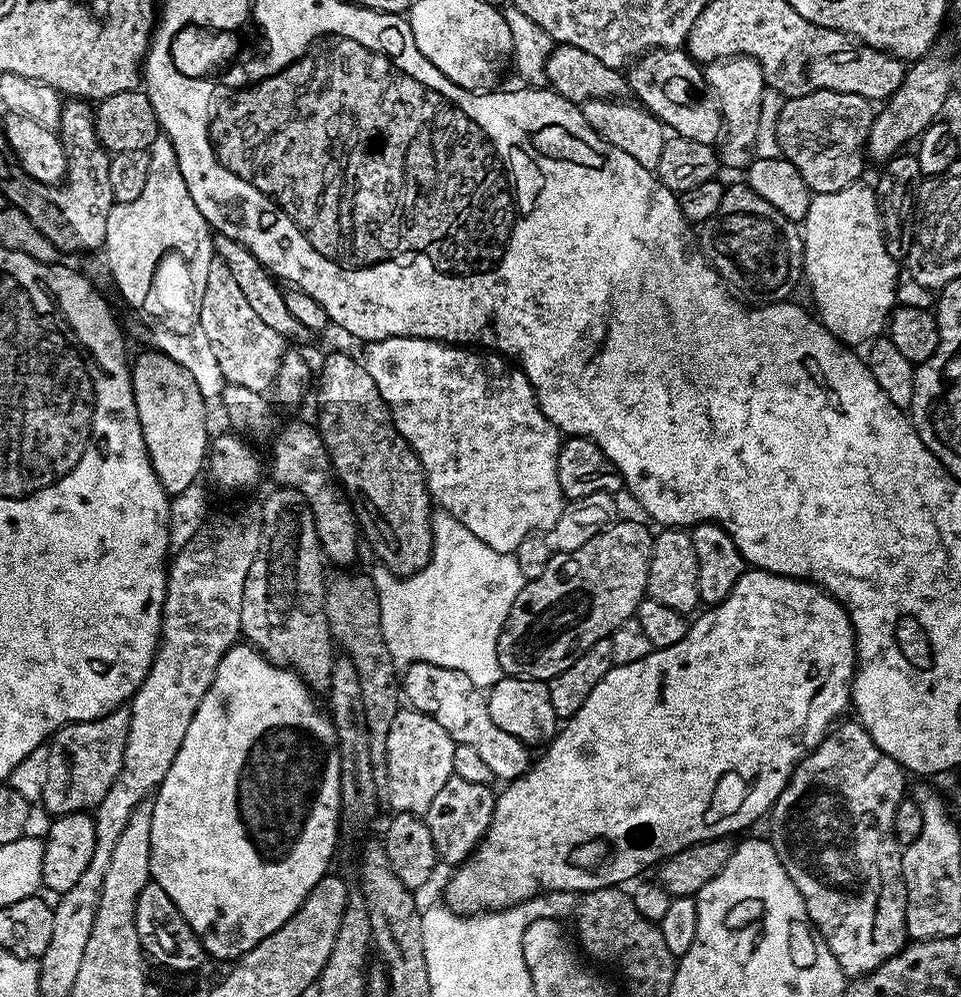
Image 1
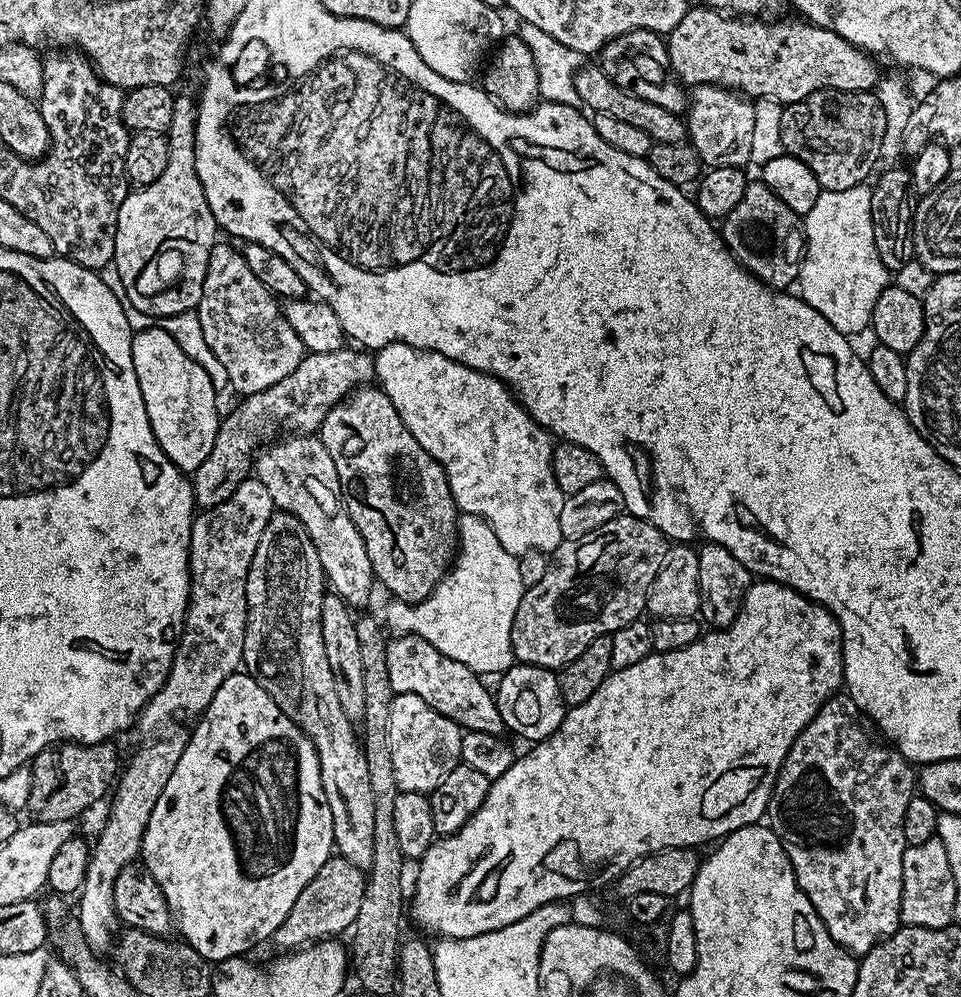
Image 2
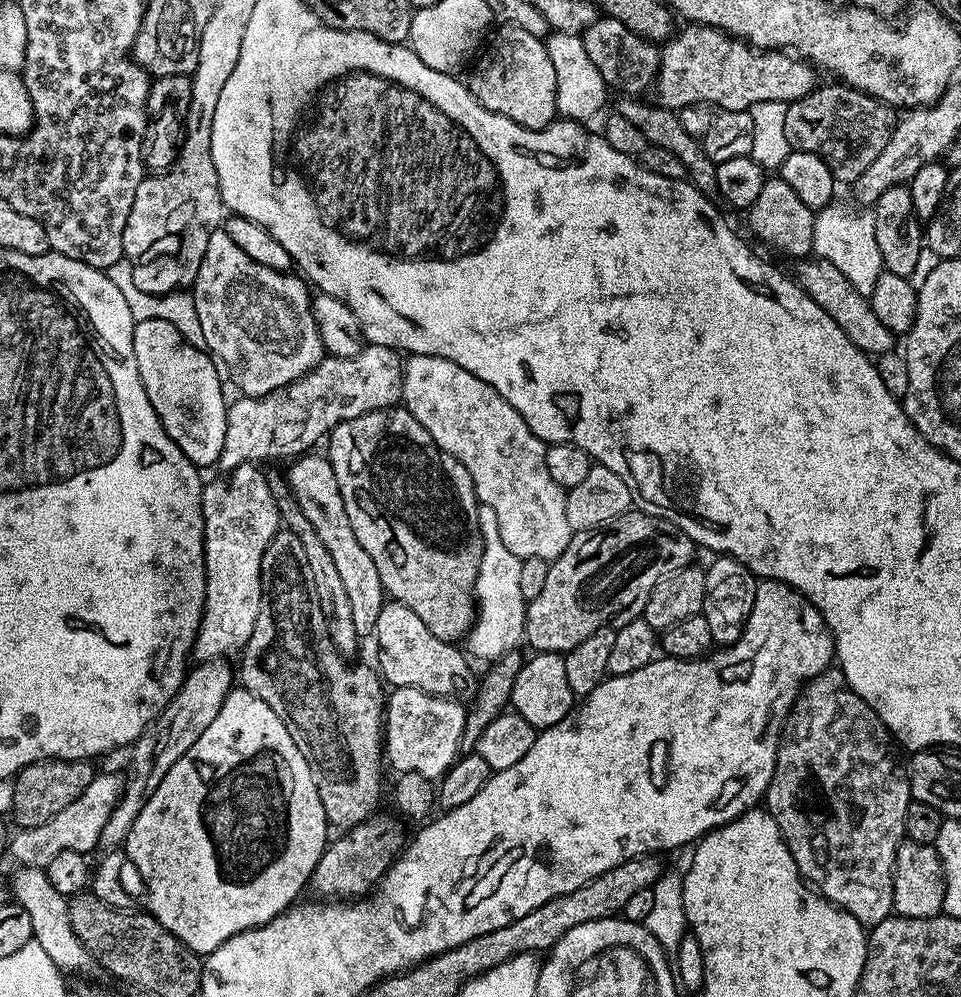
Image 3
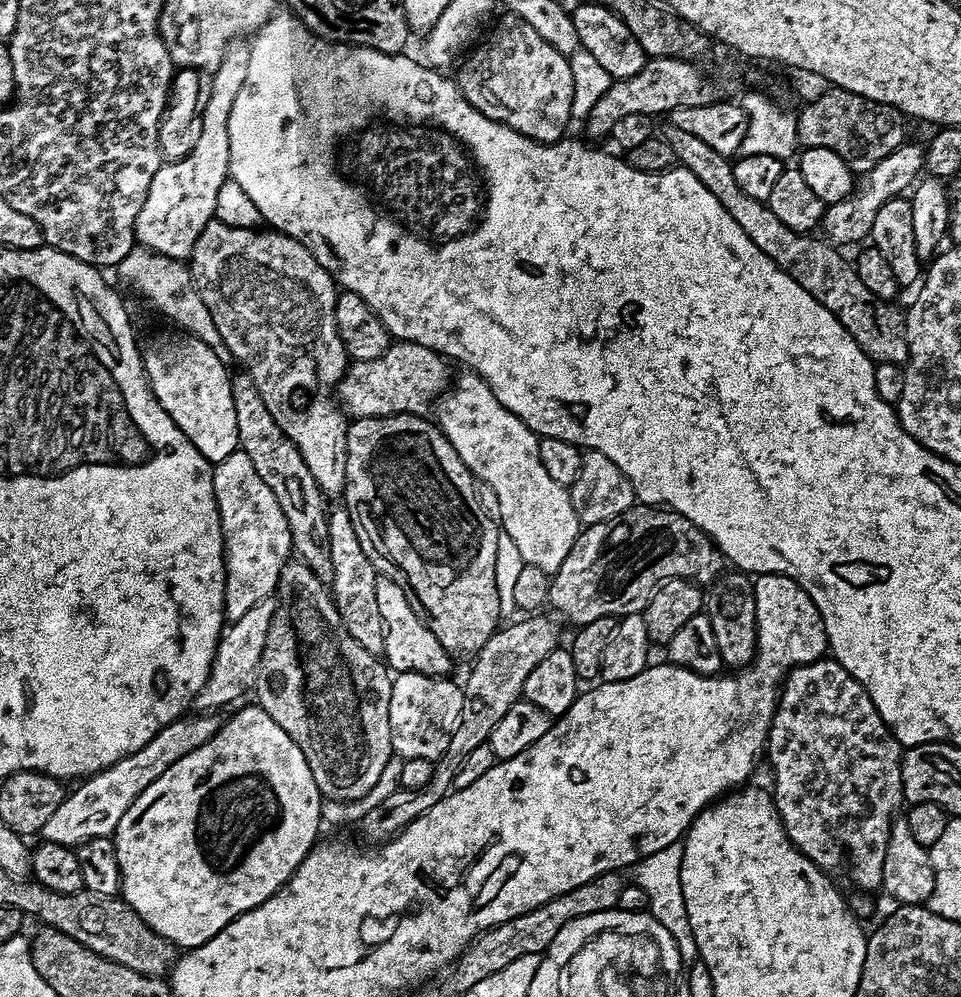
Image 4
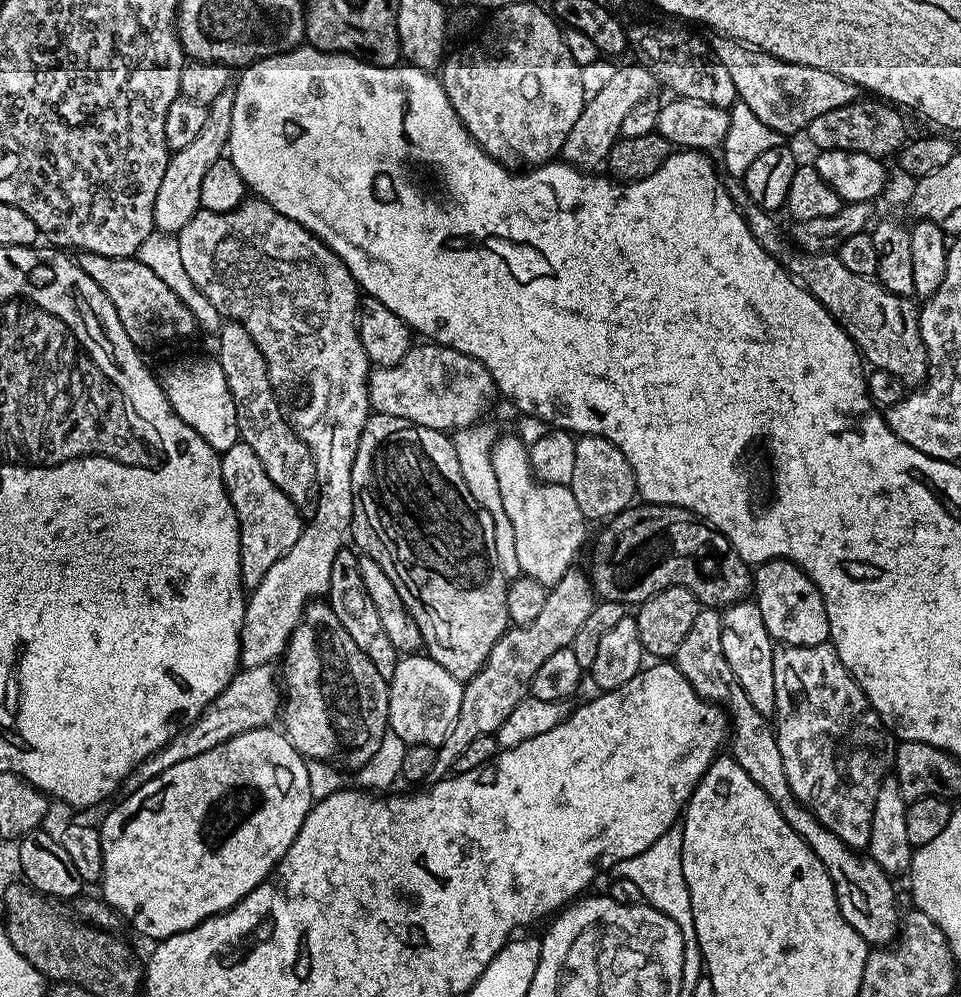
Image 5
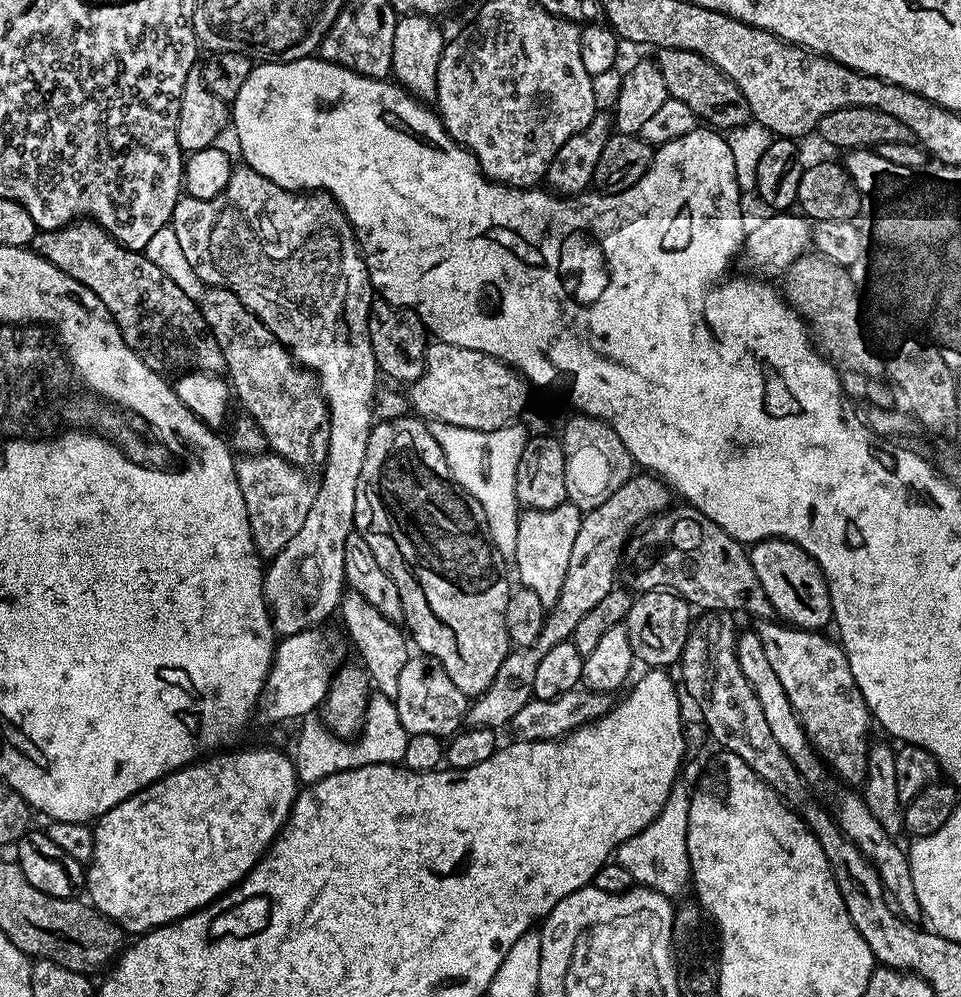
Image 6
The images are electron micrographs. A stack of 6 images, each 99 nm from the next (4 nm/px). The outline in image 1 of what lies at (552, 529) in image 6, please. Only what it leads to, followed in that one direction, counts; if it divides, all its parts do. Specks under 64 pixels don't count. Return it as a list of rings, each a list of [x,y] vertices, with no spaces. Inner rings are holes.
[[[391,336],[385,340],[373,340],[367,345],[368,353],[362,356],[362,363],[370,378],[374,378],[374,386],[378,386],[378,394],[388,404],[388,413],[392,415],[394,426],[401,438],[410,445],[414,454],[420,459],[420,465],[424,471],[424,477],[428,483],[428,495],[443,511],[448,512],[474,538],[482,538],[490,550],[515,553],[527,536],[551,533],[552,527],[558,522],[565,506],[564,495],[558,486],[558,454],[562,443],[562,433],[555,428],[542,414],[542,410],[536,401],[536,392],[530,386],[526,374],[515,363],[509,362],[505,357],[491,350],[477,350],[472,346],[457,346],[455,344],[442,344],[438,340],[423,340],[413,336]]]

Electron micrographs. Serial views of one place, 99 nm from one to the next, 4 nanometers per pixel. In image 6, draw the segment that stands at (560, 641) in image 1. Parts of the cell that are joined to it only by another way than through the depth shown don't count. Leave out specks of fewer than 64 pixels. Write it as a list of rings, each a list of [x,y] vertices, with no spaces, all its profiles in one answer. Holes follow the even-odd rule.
[[[661,514],[645,523],[624,545],[618,569],[618,580],[623,587],[633,593],[658,592],[667,590],[676,592],[689,605],[704,612],[745,612],[753,616],[753,621],[776,620],[774,606],[766,598],[766,590],[762,590],[762,582],[758,582],[758,574],[754,574],[754,566],[749,549],[735,540],[726,530],[722,530],[707,516],[672,516]]]

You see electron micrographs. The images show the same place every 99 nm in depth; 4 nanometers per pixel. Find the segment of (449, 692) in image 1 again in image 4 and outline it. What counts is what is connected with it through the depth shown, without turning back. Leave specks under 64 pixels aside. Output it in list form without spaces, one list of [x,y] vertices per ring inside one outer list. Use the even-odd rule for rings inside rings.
[[[380,574],[376,577],[378,614],[384,623],[384,655],[387,667],[393,673],[421,672],[427,676],[447,677],[454,663],[453,657],[440,645],[438,638],[424,624],[420,615],[410,606],[408,594],[397,580]]]

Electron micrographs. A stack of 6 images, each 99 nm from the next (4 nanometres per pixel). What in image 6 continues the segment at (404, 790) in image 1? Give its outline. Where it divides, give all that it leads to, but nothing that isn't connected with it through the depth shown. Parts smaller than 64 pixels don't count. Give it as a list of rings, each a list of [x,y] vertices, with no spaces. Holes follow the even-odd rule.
[[[423,654],[409,655],[406,666],[402,666],[402,675],[398,677],[398,694],[394,699],[398,718],[409,734],[434,734],[441,738],[451,737],[461,731],[470,703],[469,697],[464,696],[462,690],[458,690],[458,686],[454,686],[454,682],[450,682],[450,674],[446,674],[444,667],[433,656]]]

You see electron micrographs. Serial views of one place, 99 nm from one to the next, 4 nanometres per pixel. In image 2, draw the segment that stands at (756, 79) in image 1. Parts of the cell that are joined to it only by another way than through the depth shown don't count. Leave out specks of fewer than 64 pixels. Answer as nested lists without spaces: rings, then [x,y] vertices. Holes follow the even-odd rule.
[[[698,84],[691,89],[686,109],[688,140],[708,168],[744,168],[752,159],[750,145],[754,138],[754,103],[749,97],[717,84]]]

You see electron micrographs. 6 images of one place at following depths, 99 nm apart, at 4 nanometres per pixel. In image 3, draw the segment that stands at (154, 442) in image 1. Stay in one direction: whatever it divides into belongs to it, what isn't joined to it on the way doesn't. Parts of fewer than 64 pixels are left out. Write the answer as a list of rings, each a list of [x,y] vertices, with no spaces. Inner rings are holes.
[[[146,318],[136,320],[134,326],[134,358],[138,362],[138,374],[142,378],[142,386],[150,398],[150,406],[158,414],[164,432],[197,466],[215,465],[222,454],[222,446],[226,438],[226,414],[228,404],[224,400],[225,385],[218,378],[218,364],[203,347],[191,344],[183,334],[170,322],[162,322],[162,318]]]

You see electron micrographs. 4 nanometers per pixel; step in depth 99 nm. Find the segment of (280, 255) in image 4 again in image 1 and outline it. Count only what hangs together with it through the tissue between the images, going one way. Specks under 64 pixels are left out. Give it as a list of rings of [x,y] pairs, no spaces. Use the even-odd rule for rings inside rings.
[[[213,258],[210,262],[206,290],[200,293],[198,327],[210,341],[227,383],[257,390],[271,389],[278,374],[280,359],[286,351],[286,341],[278,334],[278,330],[270,330],[270,326],[258,318],[254,306],[246,302],[242,286],[238,286],[234,274],[230,274],[230,266],[226,266],[226,262],[219,258]]]

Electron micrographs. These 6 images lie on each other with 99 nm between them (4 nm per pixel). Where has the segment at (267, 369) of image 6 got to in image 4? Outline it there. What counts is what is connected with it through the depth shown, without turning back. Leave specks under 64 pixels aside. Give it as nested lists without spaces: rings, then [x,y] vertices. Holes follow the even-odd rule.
[[[250,382],[233,383],[234,414],[238,418],[238,438],[240,448],[254,462],[254,470],[258,470],[258,478],[274,490],[274,498],[278,498],[278,506],[282,506],[282,514],[286,514],[286,522],[292,539],[292,551],[304,561],[313,574],[326,586],[331,585],[334,578],[334,562],[330,558],[330,530],[328,529],[329,513],[324,512],[326,497],[320,491],[314,474],[310,474],[310,466],[302,458],[296,444],[274,422],[270,410],[266,410],[266,402],[258,394],[258,390]]]

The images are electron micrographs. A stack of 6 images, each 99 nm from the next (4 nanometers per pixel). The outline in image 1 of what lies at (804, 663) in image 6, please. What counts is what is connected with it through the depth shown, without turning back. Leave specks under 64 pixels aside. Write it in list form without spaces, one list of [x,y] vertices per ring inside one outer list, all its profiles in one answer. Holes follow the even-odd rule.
[[[848,719],[837,723],[825,736],[822,743],[813,752],[808,753],[792,771],[792,777],[788,779],[788,784],[782,790],[782,794],[778,794],[778,798],[770,806],[773,832],[770,839],[776,848],[782,866],[786,866],[786,874],[790,874],[794,886],[798,886],[798,894],[802,894],[802,902],[806,902],[808,917],[811,918],[813,926],[819,930],[826,946],[830,946],[830,954],[834,954],[834,958],[838,958],[838,966],[842,966],[845,977],[855,978],[870,974],[894,954],[898,954],[904,947],[908,936],[906,930],[906,902],[908,899],[904,893],[902,845],[896,841],[896,836],[892,832],[894,830],[894,814],[898,810],[901,800],[906,796],[906,792],[904,792],[906,773],[898,762],[894,762],[894,758],[890,758],[890,754],[882,754],[882,750],[878,750],[878,746],[872,741],[870,734],[862,727],[859,720]]]

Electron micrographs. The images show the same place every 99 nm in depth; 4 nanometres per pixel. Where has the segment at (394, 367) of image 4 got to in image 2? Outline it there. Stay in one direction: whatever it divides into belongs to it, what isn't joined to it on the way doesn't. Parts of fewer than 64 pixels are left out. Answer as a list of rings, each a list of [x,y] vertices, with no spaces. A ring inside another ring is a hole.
[[[351,347],[330,350],[330,354],[308,352],[302,362],[298,362],[298,366],[294,366],[294,370],[282,378],[282,382],[274,382],[274,386],[261,392],[247,393],[241,399],[244,401],[229,416],[221,419],[220,429],[214,438],[214,450],[206,454],[206,462],[202,462],[202,466],[198,466],[190,476],[197,509],[213,508],[226,502],[226,498],[238,490],[241,482],[249,479],[254,468],[260,428],[267,424],[285,424],[288,430],[296,434],[319,433],[326,414],[330,414],[334,406],[347,400],[357,388],[373,383],[375,359],[367,351]]]

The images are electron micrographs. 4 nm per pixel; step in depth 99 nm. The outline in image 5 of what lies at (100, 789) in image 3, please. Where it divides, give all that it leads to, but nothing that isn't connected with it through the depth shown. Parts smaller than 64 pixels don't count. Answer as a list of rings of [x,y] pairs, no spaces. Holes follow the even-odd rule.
[[[263,664],[237,671],[226,690],[189,728],[181,728],[180,733],[169,744],[162,746],[158,752],[148,756],[136,767],[135,779],[138,778],[137,781],[140,782],[153,780],[158,774],[170,770],[170,766],[186,762],[186,758],[198,758],[198,754],[206,754],[206,750],[214,750],[214,746],[222,746],[222,742],[230,742],[230,738],[246,730],[269,727],[282,708],[281,693],[272,689],[272,670],[272,664]]]

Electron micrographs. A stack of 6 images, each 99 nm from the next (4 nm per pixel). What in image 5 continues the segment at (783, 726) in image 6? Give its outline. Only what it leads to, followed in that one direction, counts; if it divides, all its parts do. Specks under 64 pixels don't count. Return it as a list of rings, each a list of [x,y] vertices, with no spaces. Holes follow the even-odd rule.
[[[745,598],[737,604],[729,604],[720,612],[722,622],[722,654],[726,654],[726,662],[730,662],[730,670],[734,670],[734,678],[738,678],[738,686],[746,690],[746,698],[750,698],[750,706],[763,716],[771,717],[776,711],[774,706],[774,641],[766,630],[766,622],[762,622],[759,603]]]

